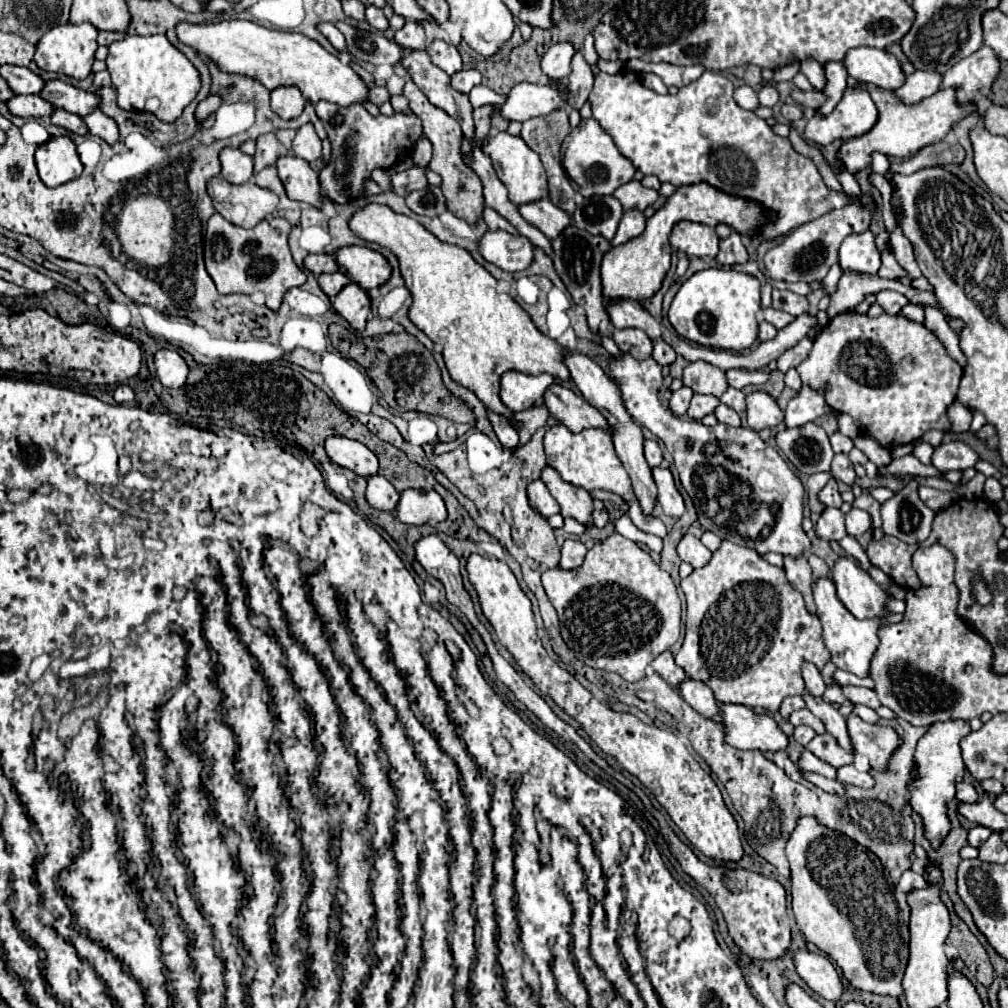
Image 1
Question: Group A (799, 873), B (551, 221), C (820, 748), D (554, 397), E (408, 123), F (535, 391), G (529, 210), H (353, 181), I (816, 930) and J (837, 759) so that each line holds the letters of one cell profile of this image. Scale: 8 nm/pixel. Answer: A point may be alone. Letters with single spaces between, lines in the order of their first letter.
A I
B G
C J
D
E H
F

